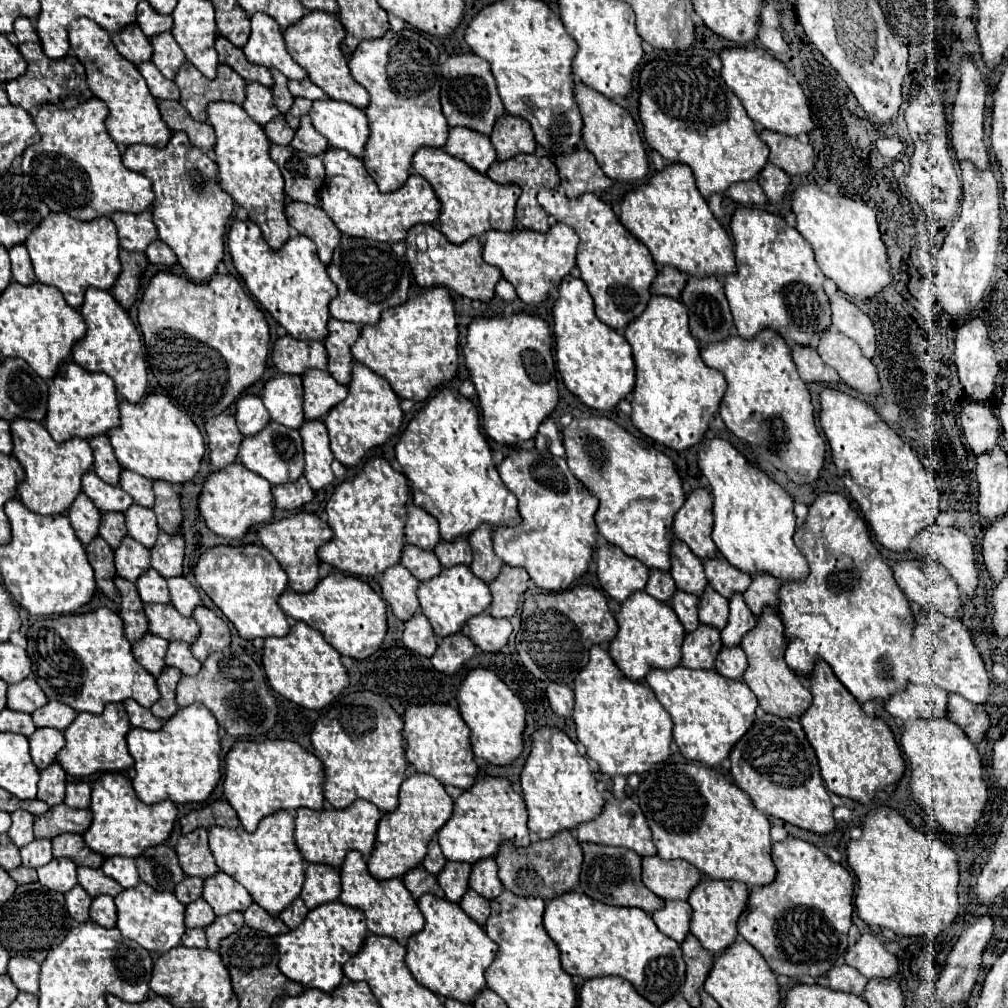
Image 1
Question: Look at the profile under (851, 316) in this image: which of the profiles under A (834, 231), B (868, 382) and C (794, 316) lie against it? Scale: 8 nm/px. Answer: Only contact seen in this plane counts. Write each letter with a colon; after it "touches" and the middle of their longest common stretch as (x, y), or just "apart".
A: touches (841, 292)
B: touches (852, 340)
C: touches (829, 308)

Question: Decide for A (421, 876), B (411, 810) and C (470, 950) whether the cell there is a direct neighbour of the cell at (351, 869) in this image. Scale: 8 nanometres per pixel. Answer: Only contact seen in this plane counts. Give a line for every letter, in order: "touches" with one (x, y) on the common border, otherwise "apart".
A: touches (408, 889)
B: touches (374, 876)
C: touches (423, 921)

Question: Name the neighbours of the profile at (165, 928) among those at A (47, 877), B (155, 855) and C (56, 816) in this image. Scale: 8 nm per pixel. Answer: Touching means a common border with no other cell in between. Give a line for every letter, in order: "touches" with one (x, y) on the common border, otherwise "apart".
A: apart
B: touches (155, 888)
C: apart

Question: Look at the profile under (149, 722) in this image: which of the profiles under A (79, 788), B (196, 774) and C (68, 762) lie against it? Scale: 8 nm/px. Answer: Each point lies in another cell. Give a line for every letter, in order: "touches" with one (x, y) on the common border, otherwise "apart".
A: apart
B: touches (147, 728)
C: touches (126, 713)

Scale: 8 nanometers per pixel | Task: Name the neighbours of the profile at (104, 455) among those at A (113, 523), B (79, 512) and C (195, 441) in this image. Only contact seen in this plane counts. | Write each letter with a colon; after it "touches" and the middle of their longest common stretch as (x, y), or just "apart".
A: apart
B: apart
C: touches (113, 451)

